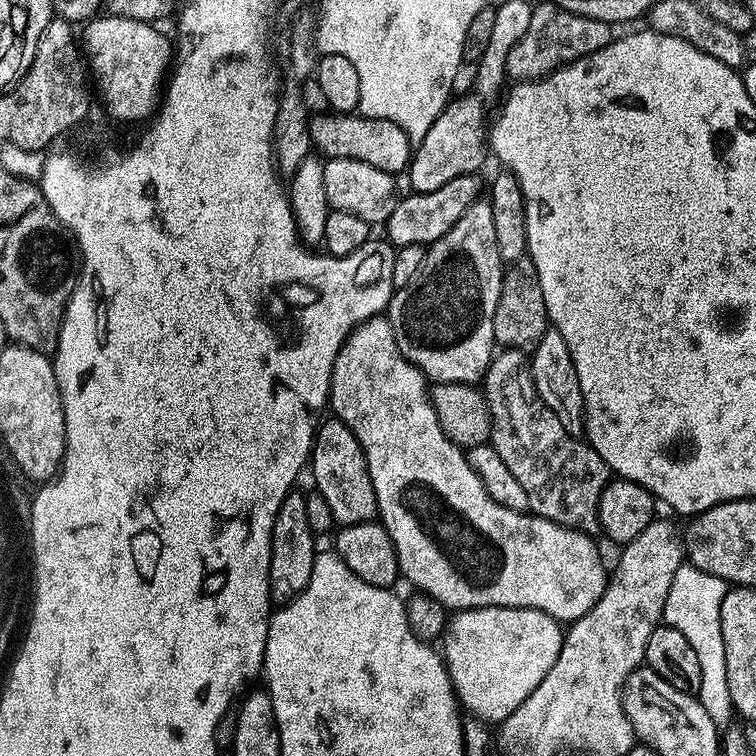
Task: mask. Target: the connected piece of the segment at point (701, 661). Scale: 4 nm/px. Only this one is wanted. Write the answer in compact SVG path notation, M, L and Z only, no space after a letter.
M689 562L681 563L680 569L670 582L670 594L666 594L663 623L678 630L686 642L694 646L698 654L698 666L702 669L702 686L698 693L700 705L710 714L717 729L724 730L734 720L734 709L730 702L730 686L726 686L726 646L722 646L722 602L730 591L730 584L706 570L696 569Z

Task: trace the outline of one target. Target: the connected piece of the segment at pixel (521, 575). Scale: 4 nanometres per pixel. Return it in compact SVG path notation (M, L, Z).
M377 314L362 319L348 332L334 362L330 389L330 408L336 411L333 412L335 419L342 421L354 434L354 438L358 438L358 442L362 446L376 490L378 512L384 529L392 536L396 552L400 556L401 573L405 577L409 576L414 583L422 587L419 589L422 589L427 595L440 601L445 609L489 608L494 605L500 605L503 608L537 608L555 617L558 621L571 622L579 616L584 616L600 601L605 588L610 583L610 573L608 574L607 570L604 569L604 560L600 557L600 548L591 540L593 537L589 533L578 531L577 528L567 528L561 524L550 522L541 516L510 510L506 506L494 502L494 498L490 498L490 494L486 494L486 486L482 486L478 474L474 474L465 449L459 448L453 440L446 438L446 434L434 414L432 403L426 395L426 377L424 373L419 372L405 356L400 355L398 342L394 338L392 323L388 321L387 315Z

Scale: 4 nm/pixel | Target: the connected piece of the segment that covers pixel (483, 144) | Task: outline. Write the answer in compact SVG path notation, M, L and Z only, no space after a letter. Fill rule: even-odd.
M464 96L461 100L453 99L442 110L442 114L430 126L430 134L426 134L424 140L419 141L418 149L410 163L410 173L412 172L412 188L418 192L429 192L438 190L438 186L446 186L450 178L459 176L471 176L479 173L480 167L484 164L484 159L490 156L490 128L484 125L484 100L480 96Z

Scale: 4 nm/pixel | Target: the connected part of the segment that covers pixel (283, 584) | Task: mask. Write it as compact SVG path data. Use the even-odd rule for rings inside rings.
M299 490L289 492L276 515L272 527L272 545L270 546L270 570L268 571L268 594L271 603L283 606L302 594L310 582L314 570L314 558L318 551L317 537L306 522L305 493Z

